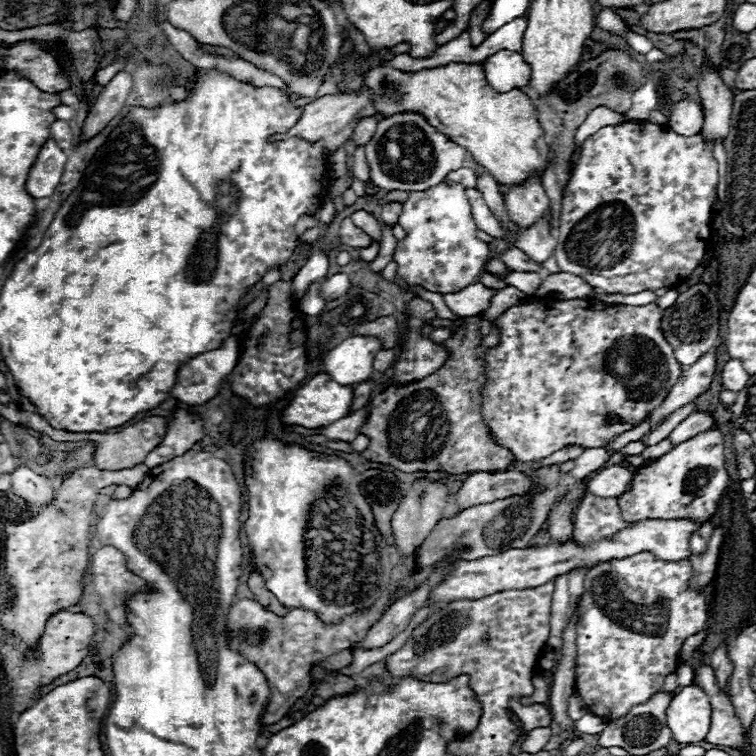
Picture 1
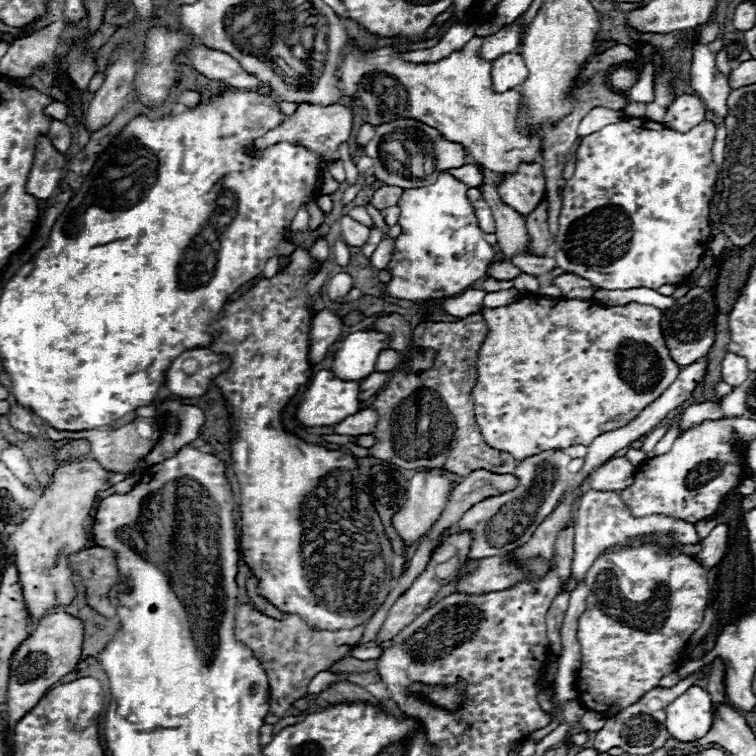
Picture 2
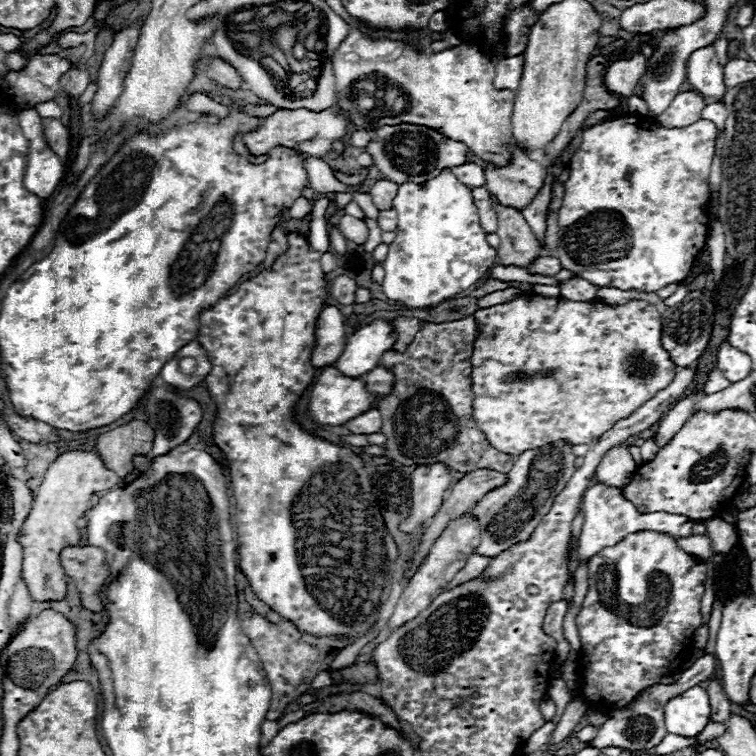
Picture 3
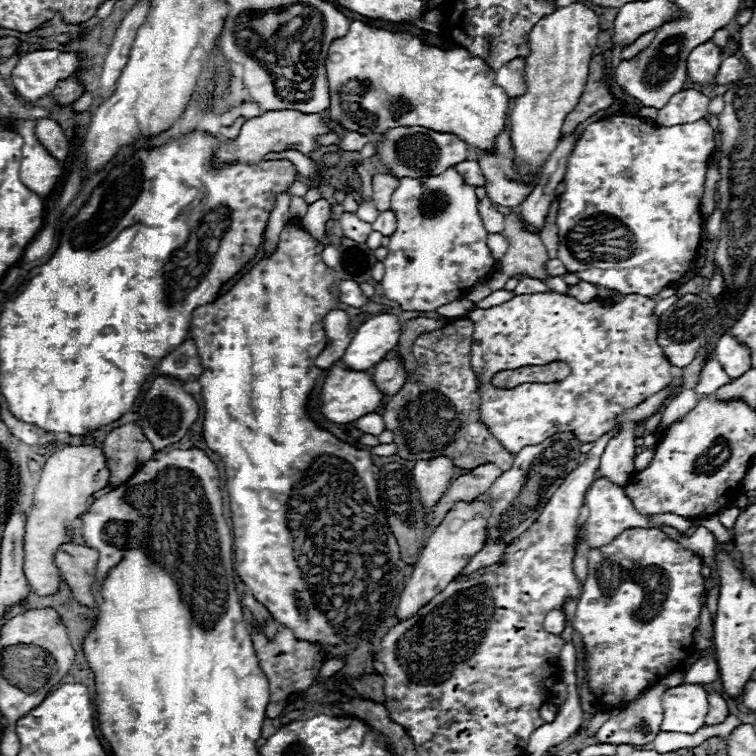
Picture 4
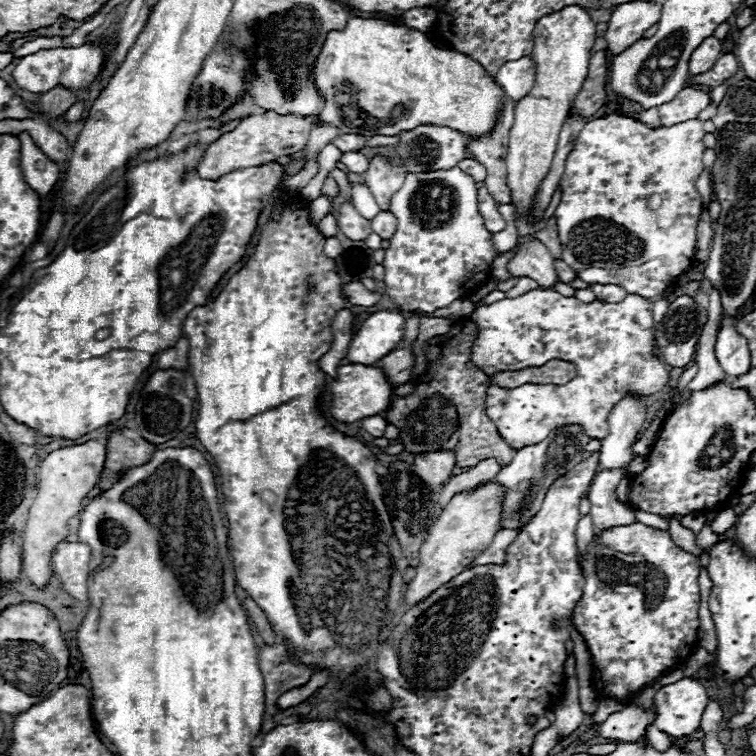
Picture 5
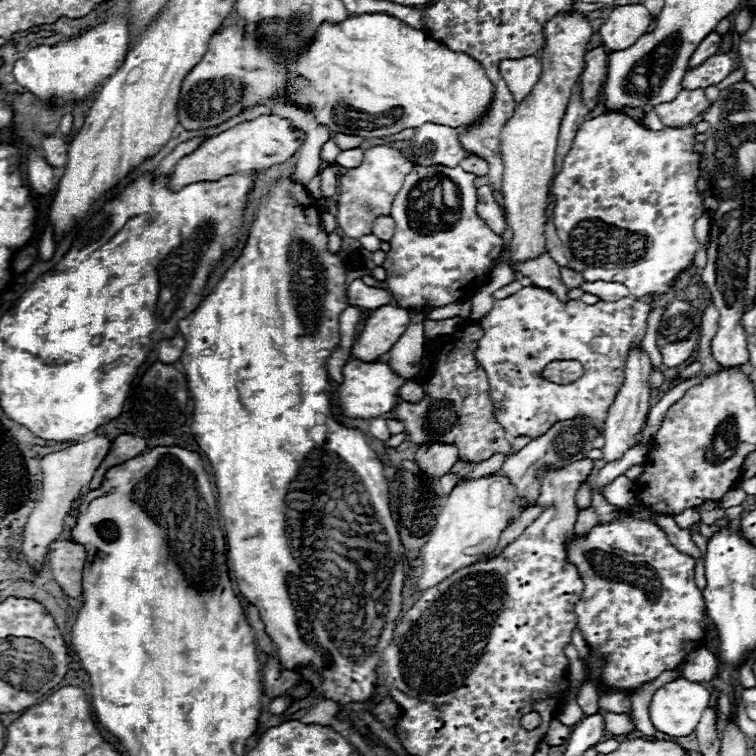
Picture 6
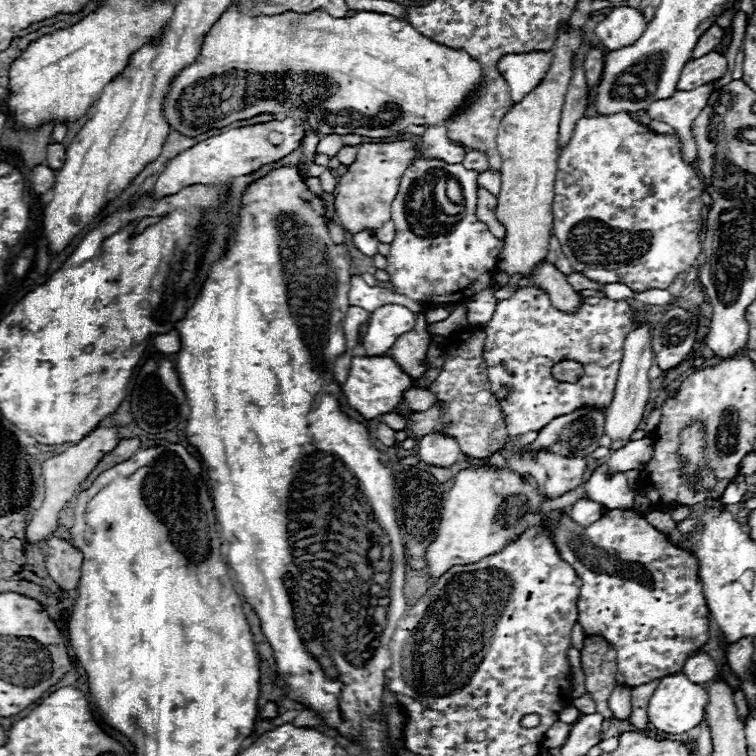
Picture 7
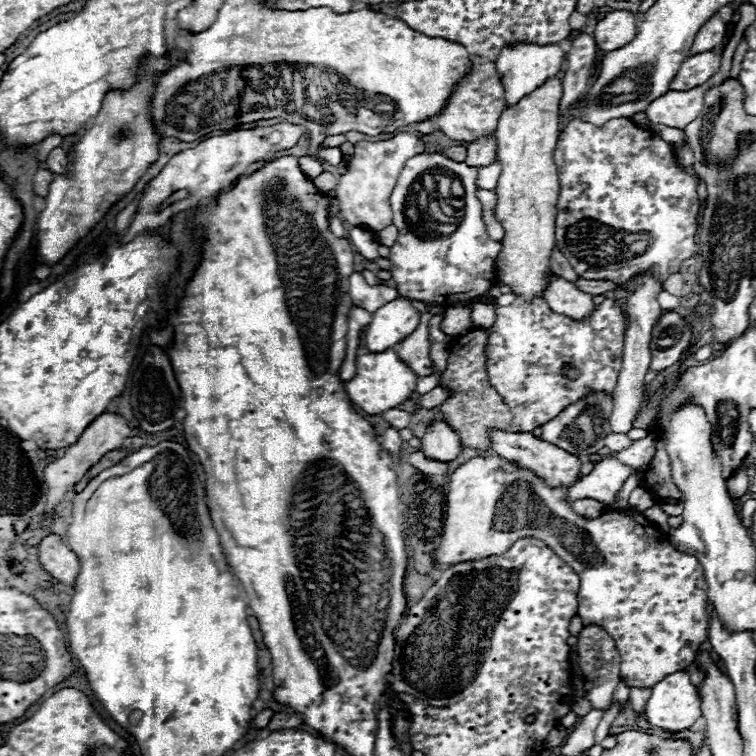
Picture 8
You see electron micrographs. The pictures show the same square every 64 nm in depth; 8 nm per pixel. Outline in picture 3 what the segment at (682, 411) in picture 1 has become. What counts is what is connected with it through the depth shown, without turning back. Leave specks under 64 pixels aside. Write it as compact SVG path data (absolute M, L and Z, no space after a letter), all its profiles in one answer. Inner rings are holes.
M652 436L652 438L648 438L648 440L646 440L646 442L640 446L640 452L642 452L642 464L650 462L650 460L656 456L658 446L654 444L654 436Z

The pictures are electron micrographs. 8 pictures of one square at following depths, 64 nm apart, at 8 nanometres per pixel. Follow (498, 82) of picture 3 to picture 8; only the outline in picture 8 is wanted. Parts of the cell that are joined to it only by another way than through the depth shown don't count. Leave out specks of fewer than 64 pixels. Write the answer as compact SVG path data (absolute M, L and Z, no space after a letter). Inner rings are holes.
M518 42L512 46L504 46L496 60L496 70L500 74L500 82L504 86L504 102L506 106L514 106L520 98L540 88L548 78L556 76L562 70L566 52L558 44L530 44L530 42Z

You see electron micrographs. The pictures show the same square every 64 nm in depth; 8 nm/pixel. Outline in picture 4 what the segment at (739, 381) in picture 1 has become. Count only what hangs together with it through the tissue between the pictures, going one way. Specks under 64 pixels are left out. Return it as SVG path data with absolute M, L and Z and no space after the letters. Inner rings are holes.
M728 332L720 336L720 340L714 346L714 356L720 362L720 366L724 368L724 372L734 380L738 376L742 376L744 372L748 372L752 368L750 364L750 350L746 344L738 342L734 336L730 336Z

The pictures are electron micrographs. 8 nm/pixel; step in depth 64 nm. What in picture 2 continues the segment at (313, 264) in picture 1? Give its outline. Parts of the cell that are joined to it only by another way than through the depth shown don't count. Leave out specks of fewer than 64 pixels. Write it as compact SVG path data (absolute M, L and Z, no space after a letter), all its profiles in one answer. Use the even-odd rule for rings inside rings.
M320 236L320 238L318 238L316 242L314 242L314 246L310 248L310 254L312 254L312 256L316 256L316 258L318 258L320 262L322 262L324 258L328 258L328 256L330 256L330 248L328 248L328 240Z

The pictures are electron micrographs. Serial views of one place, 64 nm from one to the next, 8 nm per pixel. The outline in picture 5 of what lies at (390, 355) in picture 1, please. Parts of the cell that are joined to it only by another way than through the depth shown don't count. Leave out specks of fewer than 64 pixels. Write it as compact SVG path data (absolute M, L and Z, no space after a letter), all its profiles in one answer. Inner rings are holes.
M472 321L457 324L445 335L436 336L421 346L429 360L438 358L438 368L428 374L428 380L416 382L416 392L408 398L394 398L386 420L400 428L402 444L408 452L432 452L432 450L454 450L458 466L474 466L486 458L496 458L502 466L508 464L516 450L498 434L494 422L486 416L486 390L488 376L476 368L470 360L472 342L478 338L478 328ZM442 396L446 400L430 400Z

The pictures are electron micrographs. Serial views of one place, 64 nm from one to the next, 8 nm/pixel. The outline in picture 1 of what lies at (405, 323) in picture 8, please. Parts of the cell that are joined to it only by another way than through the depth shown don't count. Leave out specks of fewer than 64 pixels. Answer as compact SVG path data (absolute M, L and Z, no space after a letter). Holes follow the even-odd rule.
M350 336L324 354L324 372L338 384L358 384L372 376L374 356L382 350L376 336Z

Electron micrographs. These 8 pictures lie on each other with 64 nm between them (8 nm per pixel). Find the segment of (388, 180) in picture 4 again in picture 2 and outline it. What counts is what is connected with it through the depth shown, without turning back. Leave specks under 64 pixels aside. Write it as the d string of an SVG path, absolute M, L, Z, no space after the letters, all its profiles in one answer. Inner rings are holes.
M380 186L374 190L374 198L372 198L372 204L376 208L388 208L388 206L394 206L402 196L402 188L398 186Z

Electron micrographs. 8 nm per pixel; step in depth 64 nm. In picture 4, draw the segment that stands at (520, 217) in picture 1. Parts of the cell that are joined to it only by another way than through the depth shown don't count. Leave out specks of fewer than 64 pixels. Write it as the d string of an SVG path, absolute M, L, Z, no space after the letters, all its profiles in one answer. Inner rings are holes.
M510 124L494 142L494 152L478 152L478 164L486 176L486 192L494 204L500 206L518 206L530 194L534 186L518 184L512 170L512 142L510 142Z

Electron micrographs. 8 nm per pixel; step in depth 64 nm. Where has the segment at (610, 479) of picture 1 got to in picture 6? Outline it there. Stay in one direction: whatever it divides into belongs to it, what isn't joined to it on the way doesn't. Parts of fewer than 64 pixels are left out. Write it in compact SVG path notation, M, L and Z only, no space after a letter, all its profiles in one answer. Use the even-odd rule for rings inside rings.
M630 348L628 352L628 360L626 360L626 368L624 368L624 382L616 394L614 404L610 406L606 420L604 420L604 460L618 460L622 458L622 454L630 448L630 444L634 444L634 436L642 430L646 416L648 416L648 400L650 400L650 386L648 386L648 376L650 376L650 358L644 350L640 348Z

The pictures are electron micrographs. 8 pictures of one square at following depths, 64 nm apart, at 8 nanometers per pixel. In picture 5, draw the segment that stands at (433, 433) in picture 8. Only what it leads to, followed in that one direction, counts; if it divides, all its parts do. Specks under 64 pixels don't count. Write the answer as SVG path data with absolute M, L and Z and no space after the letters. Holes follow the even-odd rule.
M436 450L428 454L418 454L414 458L414 472L432 490L436 486L442 486L452 476L454 464L456 464L456 454L452 450Z

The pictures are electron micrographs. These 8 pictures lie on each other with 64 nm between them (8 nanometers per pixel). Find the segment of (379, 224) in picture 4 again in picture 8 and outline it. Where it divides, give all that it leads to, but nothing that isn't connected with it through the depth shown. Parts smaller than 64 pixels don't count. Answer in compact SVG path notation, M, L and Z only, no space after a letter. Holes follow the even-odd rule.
M390 224L390 226L386 226L384 230L378 232L378 242L382 246L392 246L396 242L396 236L398 236L398 230L396 230L394 224Z

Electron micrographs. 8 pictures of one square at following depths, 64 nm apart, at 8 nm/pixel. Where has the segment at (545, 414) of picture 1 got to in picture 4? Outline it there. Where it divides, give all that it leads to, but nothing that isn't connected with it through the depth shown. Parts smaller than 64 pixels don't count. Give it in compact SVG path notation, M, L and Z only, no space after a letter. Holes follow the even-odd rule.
M536 292L536 294L522 294L522 296L514 296L512 300L504 302L504 304L498 304L498 306L492 306L492 308L476 308L468 314L468 318L474 322L474 340L472 340L472 370L478 374L478 378L482 380L482 394L480 394L480 418L482 422L488 424L490 432L500 440L500 444L510 450L510 452L520 452L524 446L530 446L530 444L540 444L544 442L546 438L550 438L554 432L572 432L576 430L578 438L582 442L596 442L600 436L604 436L606 432L610 432L610 428L614 426L614 420L618 414L622 414L626 408L634 408L638 406L642 400L654 396L656 392L664 390L666 386L670 386L672 382L672 364L666 360L662 348L658 346L656 342L656 336L658 336L658 316L654 314L654 306L656 302L652 298L646 298L646 296L640 296L640 294L628 294L624 296L620 302L610 302L610 300L592 300L592 302L578 302L576 298L572 296L562 296L558 292ZM554 360L560 360L560 362L566 362L570 364L572 368L572 374L562 380L562 382L550 382L550 384L520 384L512 390L504 390L504 388L496 388L490 384L490 378L500 372L500 370L516 370L516 368L522 368L522 366L544 366L548 362L554 362Z

